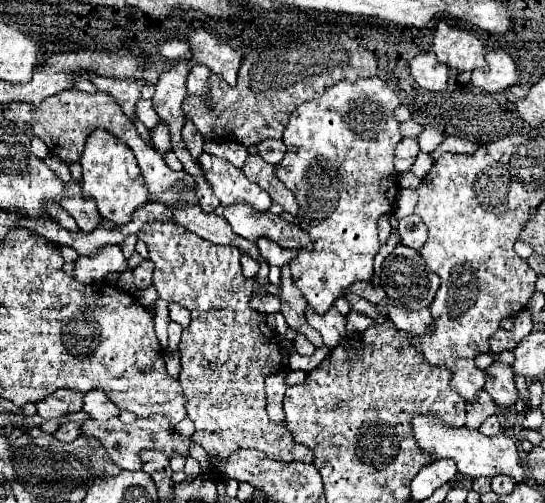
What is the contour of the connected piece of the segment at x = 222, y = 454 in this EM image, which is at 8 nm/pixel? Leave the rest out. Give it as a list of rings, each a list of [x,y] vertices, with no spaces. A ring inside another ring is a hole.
[[[148,223],[138,231],[138,239],[146,243],[148,259],[154,263],[152,285],[156,287],[160,299],[180,303],[190,311],[192,317],[190,325],[182,331],[182,341],[178,345],[180,363],[182,363],[178,381],[184,389],[188,419],[196,425],[196,433],[192,435],[192,441],[200,443],[208,453],[210,469],[216,471],[216,475],[220,477],[218,481],[226,485],[228,475],[220,473],[220,469],[216,469],[214,463],[216,461],[224,463],[228,461],[228,453],[246,447],[264,451],[266,457],[272,457],[274,461],[304,461],[312,465],[314,461],[312,449],[308,449],[306,445],[296,445],[296,441],[292,441],[292,433],[288,433],[286,423],[276,425],[276,421],[268,421],[268,413],[264,409],[264,401],[266,401],[264,381],[268,375],[278,373],[282,369],[282,347],[278,343],[278,337],[266,325],[266,313],[260,313],[250,307],[250,299],[256,291],[262,293],[268,291],[262,283],[258,283],[256,277],[252,279],[244,277],[240,265],[240,249],[232,245],[210,243],[198,237],[196,233],[190,233],[188,229],[174,223]]]

